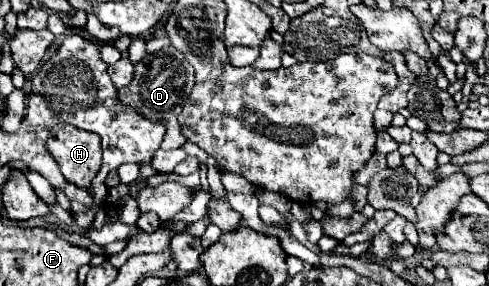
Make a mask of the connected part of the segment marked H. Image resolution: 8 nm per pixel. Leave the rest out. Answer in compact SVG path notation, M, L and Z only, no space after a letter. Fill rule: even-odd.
M68 123L56 125L48 137L48 153L56 159L66 181L76 187L92 183L102 165L102 147L96 133L80 131Z

